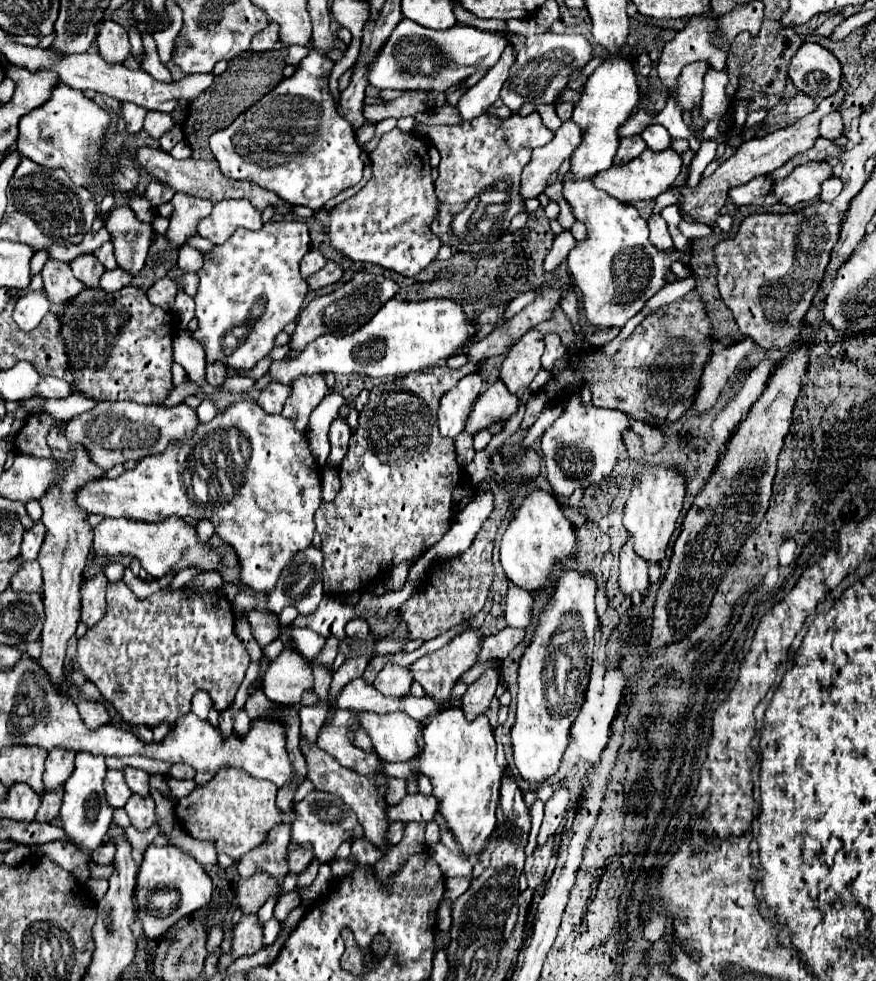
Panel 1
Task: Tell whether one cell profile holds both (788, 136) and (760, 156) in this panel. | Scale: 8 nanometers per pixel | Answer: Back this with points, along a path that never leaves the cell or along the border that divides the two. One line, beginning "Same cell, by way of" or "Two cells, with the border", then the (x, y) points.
Same cell, by way of (778, 139)

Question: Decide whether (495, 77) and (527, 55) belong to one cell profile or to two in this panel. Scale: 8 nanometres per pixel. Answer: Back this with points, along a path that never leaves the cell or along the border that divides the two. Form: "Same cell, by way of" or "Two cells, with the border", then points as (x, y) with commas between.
Two cells, with the border (500, 99), (501, 89), (503, 88), (505, 81), (508, 79), (510, 68), (513, 66), (513, 63), (516, 59), (516, 54)

